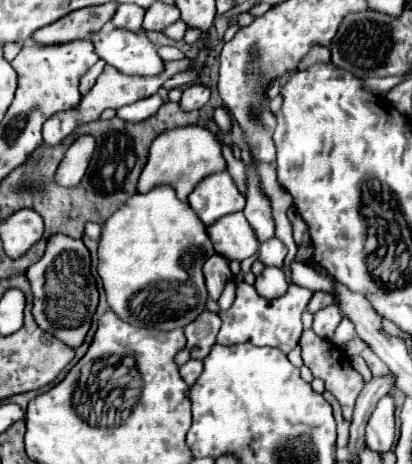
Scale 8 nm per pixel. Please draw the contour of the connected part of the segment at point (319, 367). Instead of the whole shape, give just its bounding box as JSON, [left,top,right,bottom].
[300,329,364,421]

